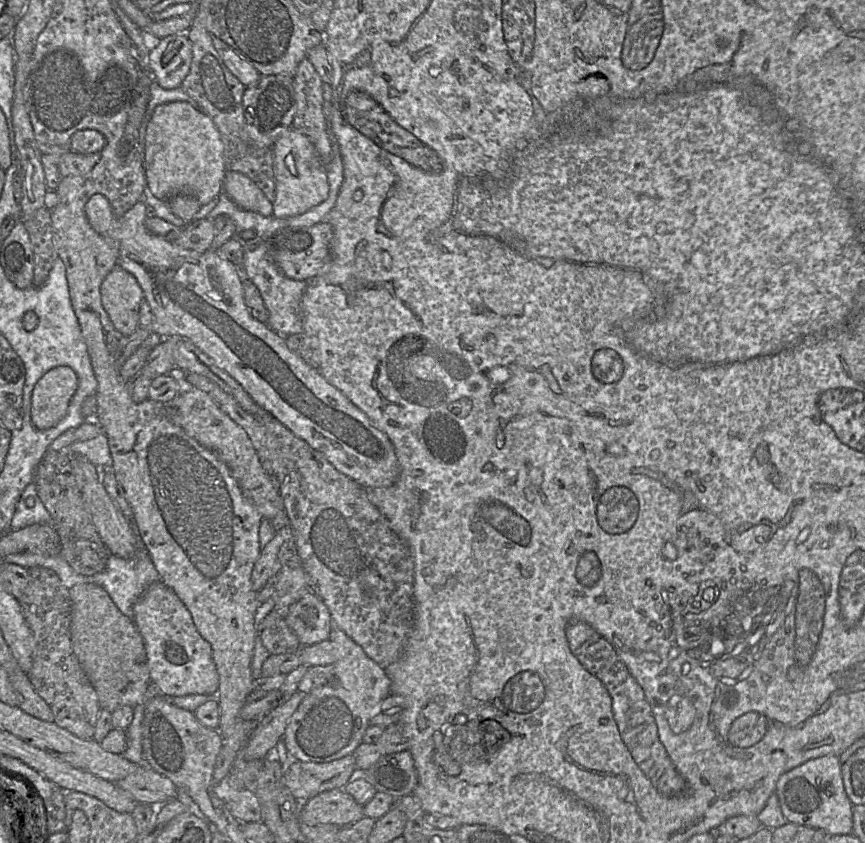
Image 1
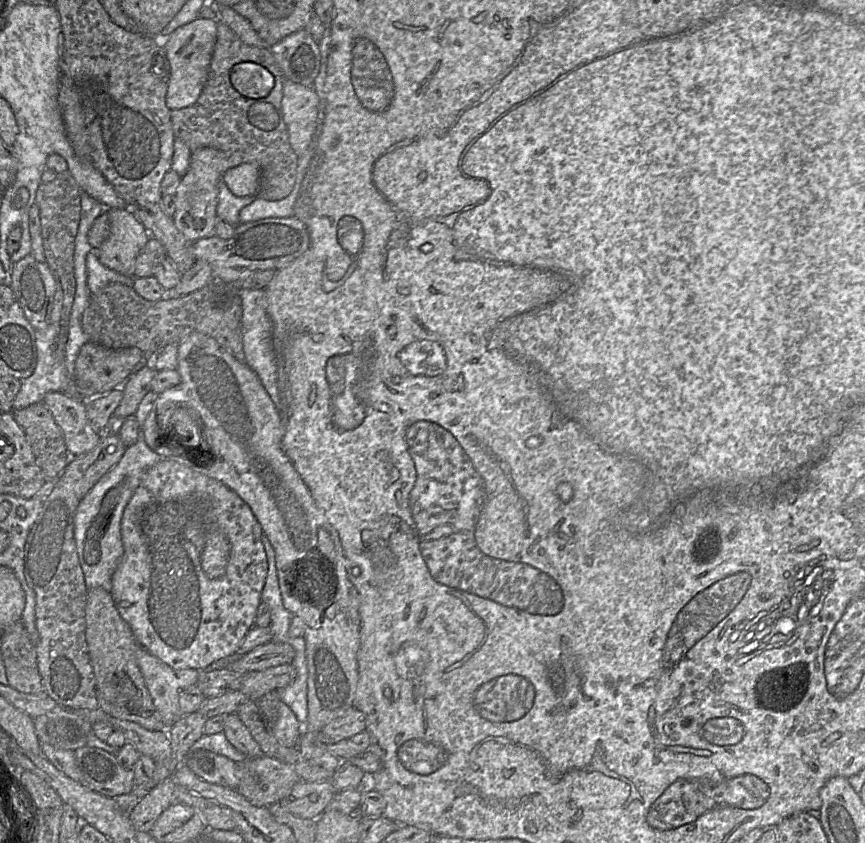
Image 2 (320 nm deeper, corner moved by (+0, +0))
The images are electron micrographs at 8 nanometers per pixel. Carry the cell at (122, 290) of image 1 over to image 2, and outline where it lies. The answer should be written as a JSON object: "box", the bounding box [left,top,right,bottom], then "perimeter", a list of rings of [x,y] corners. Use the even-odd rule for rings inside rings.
{"box":[97,209,152,277],"perimeter":[[[126,209],[107,210],[110,233],[97,249],[98,259],[106,268],[133,277],[135,259],[152,237],[143,224]]]}

